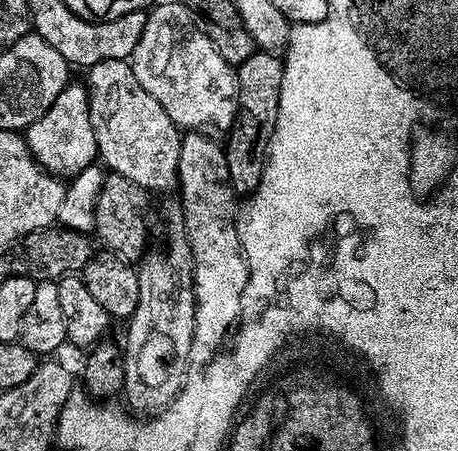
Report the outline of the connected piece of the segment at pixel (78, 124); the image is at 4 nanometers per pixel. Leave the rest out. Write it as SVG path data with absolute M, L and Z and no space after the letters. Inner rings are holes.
M84 84L66 85L64 91L51 103L47 112L23 130L25 146L34 161L45 170L62 179L72 178L74 173L85 169L98 160L95 131L89 114L89 90Z

